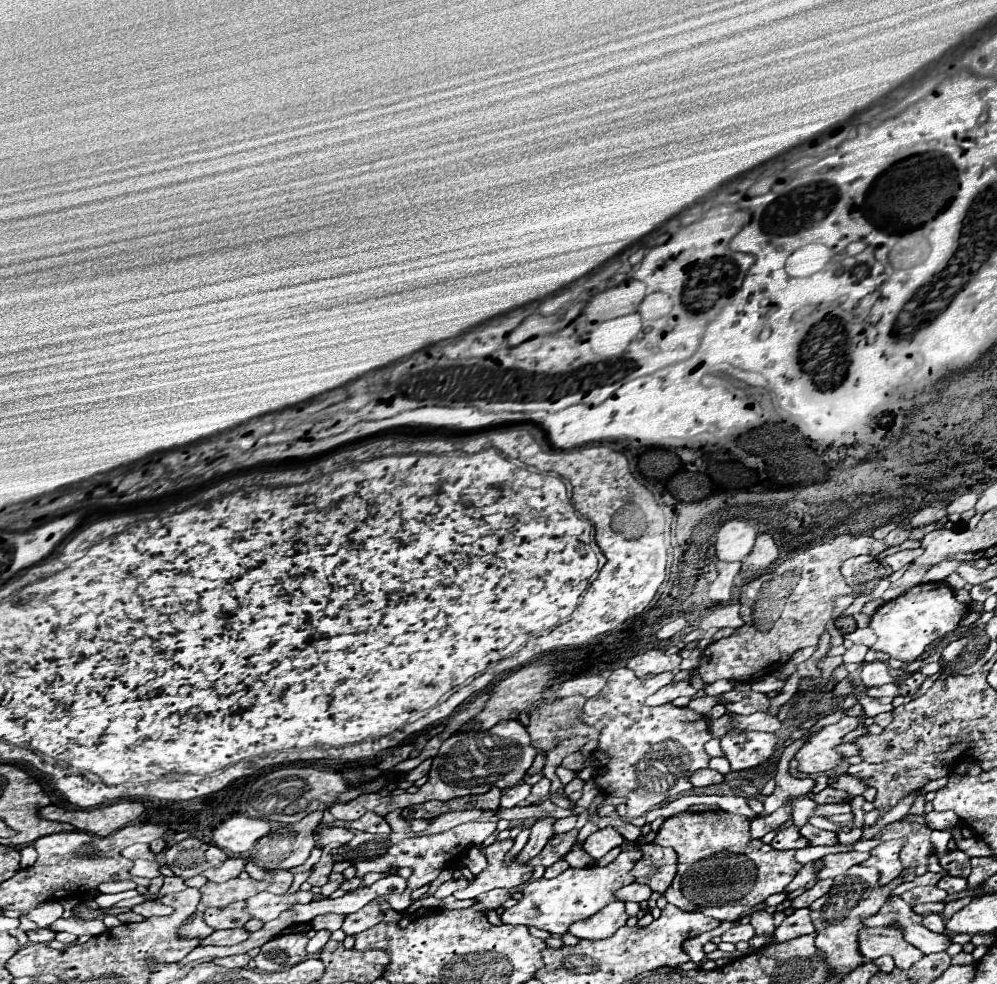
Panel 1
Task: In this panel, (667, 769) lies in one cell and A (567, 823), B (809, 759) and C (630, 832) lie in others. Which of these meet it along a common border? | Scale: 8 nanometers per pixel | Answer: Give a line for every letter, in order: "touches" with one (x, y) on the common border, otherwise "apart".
A: apart
B: apart
C: touches (623, 819)

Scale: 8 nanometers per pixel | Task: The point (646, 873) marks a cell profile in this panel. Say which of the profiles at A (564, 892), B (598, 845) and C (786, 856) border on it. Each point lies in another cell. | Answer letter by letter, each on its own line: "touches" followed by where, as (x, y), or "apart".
A: touches (632, 868)
B: apart
C: touches (676, 862)

